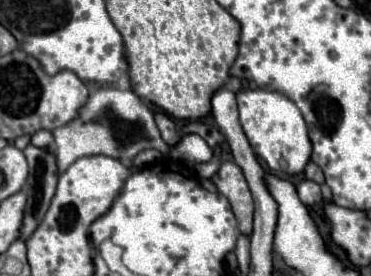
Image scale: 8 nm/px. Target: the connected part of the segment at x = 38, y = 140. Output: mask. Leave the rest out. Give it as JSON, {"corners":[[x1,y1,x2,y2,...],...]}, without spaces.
{"corners":[[40,130,36,132,32,138,30,138,30,144,32,146,38,146,38,148,44,148,44,146,50,146,54,140,52,140,52,134,48,130]]}

